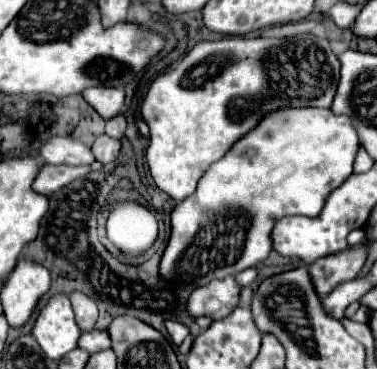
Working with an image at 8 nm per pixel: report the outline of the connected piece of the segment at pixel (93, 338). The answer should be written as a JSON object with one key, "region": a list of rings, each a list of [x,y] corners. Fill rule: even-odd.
{"region":[[[88,331],[88,333],[82,333],[78,345],[80,345],[80,349],[96,353],[96,351],[104,351],[104,349],[112,347],[112,341],[110,341],[108,331]]]}

